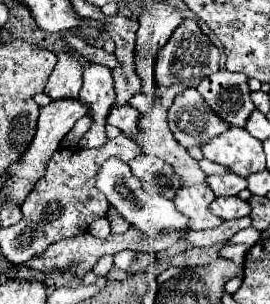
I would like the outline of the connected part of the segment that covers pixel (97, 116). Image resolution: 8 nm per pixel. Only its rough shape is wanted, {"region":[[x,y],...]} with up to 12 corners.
{"region":[[110,68],[84,70],[80,102],[88,106],[90,130],[82,148],[100,148],[116,92]]}

